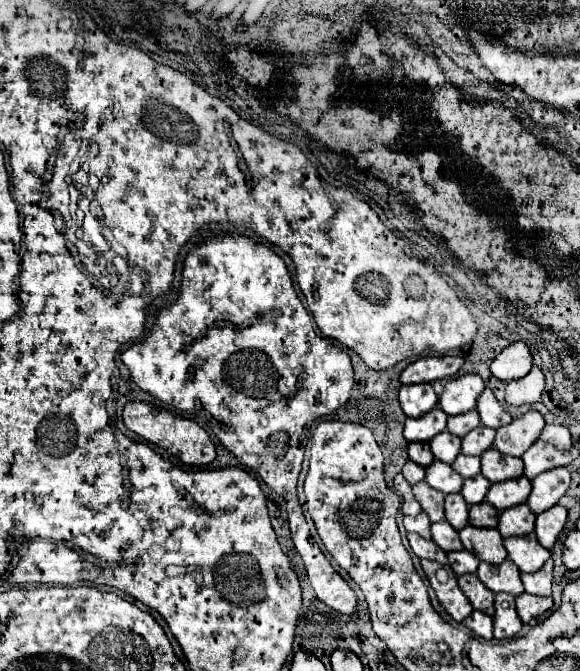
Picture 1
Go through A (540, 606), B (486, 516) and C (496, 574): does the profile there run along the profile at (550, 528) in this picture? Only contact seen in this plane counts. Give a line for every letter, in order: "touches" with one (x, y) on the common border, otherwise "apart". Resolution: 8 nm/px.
A: apart
B: apart
C: apart

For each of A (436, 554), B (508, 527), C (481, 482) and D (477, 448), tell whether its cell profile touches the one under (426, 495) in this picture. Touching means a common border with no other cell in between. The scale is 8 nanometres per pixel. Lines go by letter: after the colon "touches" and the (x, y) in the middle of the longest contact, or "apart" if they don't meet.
A: apart
B: apart
C: apart
D: apart

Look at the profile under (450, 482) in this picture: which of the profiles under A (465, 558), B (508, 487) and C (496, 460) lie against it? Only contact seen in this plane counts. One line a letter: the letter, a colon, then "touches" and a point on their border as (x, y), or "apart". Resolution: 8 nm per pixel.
A: apart
B: apart
C: apart

